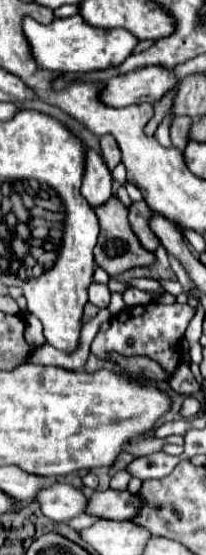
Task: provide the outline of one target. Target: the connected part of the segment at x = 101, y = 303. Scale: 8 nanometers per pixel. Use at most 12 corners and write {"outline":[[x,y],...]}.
{"outline":[[91,283],[89,301],[97,307],[109,305],[109,289],[103,283]]}

